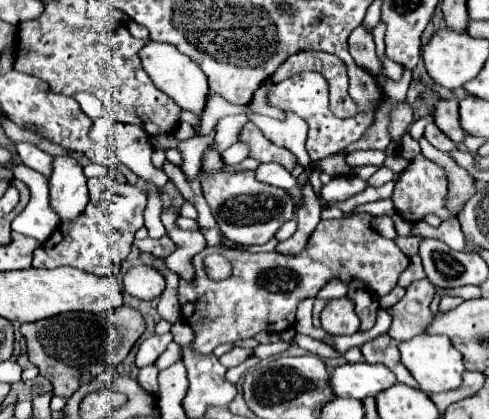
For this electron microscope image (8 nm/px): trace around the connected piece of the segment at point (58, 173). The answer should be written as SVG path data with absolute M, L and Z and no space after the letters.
M61 155L61 157L55 157L53 161L53 175L49 179L49 205L51 209L57 213L59 217L59 223L69 223L73 219L77 219L85 205L89 203L89 193L87 193L87 177L83 175L83 167L69 155Z

